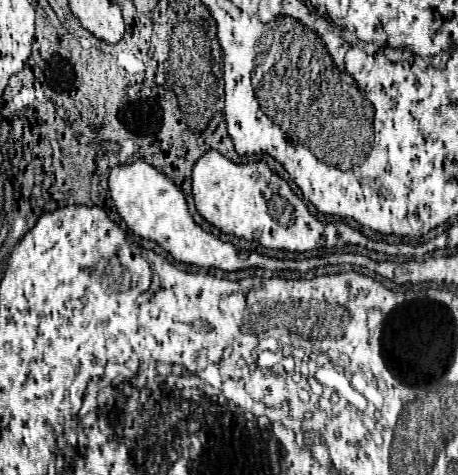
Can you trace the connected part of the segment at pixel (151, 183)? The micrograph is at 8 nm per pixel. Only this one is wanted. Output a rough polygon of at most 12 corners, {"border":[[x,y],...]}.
{"border":[[143,159],[111,169],[135,235],[179,263],[289,269],[201,231],[175,183]]}

